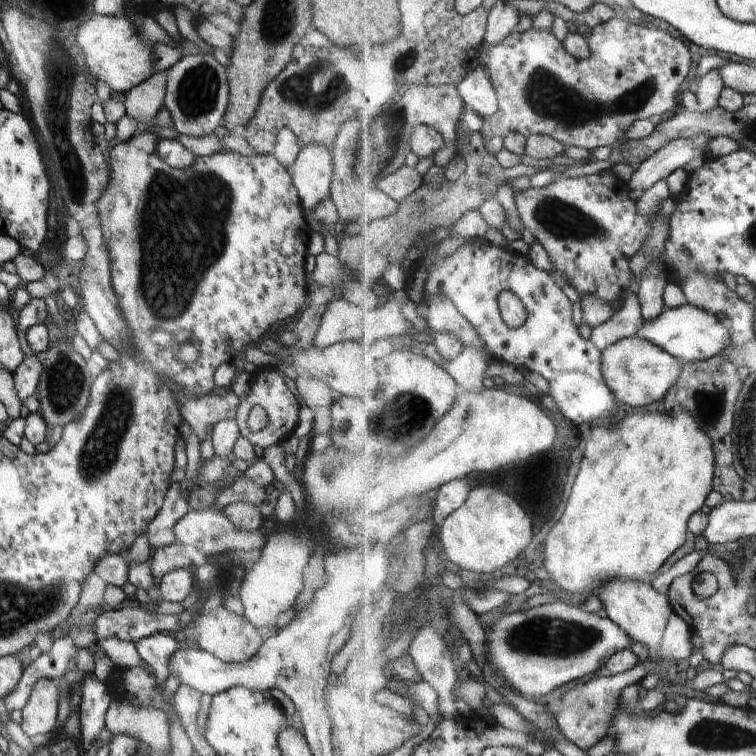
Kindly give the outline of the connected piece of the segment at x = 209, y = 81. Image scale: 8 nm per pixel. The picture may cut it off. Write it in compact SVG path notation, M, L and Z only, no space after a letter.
M184 53L168 70L164 104L169 110L173 127L180 134L191 137L208 136L223 128L224 114L230 104L230 86L225 66L218 63L212 54Z

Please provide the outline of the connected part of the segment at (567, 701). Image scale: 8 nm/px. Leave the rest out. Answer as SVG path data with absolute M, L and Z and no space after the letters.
M641 662L628 672L603 676L593 676L586 679L586 683L578 684L572 688L564 700L562 700L562 712L556 714L558 724L562 732L574 741L582 750L592 750L596 744L600 744L604 738L610 736L612 730L612 720L618 715L618 708L622 705L622 692L635 684L641 684L653 670L650 662Z

